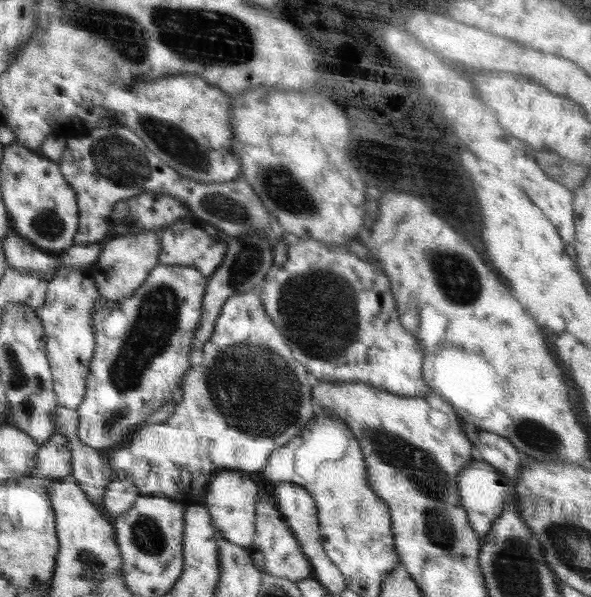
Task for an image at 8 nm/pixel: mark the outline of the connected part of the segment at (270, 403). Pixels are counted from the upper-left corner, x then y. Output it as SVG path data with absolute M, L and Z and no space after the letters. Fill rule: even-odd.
M258 292L238 293L226 299L214 332L184 376L175 412L162 423L142 427L136 435L132 434L134 439L126 447L110 455L112 480L126 475L134 481L140 495L165 496L186 509L216 473L262 471L272 452L298 437L299 432L310 425L317 413L312 403L312 387L318 380L293 359L292 349L266 315Z

